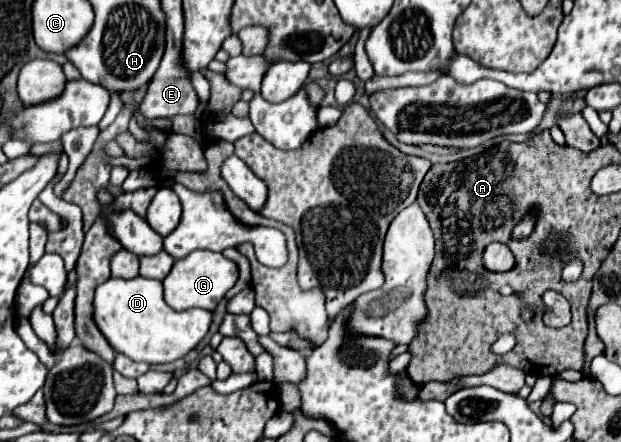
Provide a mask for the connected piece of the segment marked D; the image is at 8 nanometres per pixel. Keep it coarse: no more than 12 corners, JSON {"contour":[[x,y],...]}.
{"contour":[[108,279],[94,321],[116,353],[170,363],[208,333],[156,279]]}

